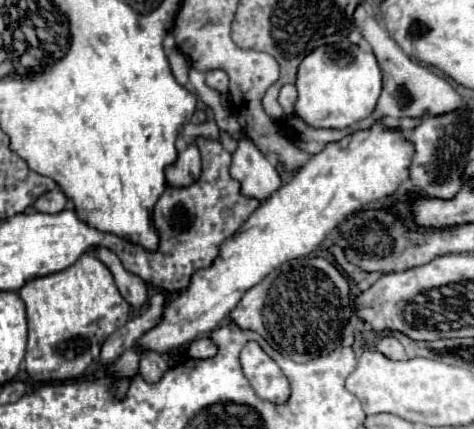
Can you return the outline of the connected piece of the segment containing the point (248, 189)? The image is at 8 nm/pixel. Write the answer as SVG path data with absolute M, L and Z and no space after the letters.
M239 138L237 142L231 162L231 176L241 182L241 192L245 196L257 200L269 198L281 186L277 168L271 166L269 160L247 138Z

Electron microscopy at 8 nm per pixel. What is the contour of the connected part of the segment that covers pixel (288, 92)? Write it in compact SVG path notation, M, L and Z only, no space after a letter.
M285 84L281 88L281 94L279 94L279 104L281 104L281 108L283 108L287 118L293 116L295 102L297 102L297 90L295 90L295 86L293 84Z

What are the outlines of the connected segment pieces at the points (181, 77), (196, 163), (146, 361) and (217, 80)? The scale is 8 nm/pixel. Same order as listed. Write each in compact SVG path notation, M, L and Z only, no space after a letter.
M175 50L175 52L169 56L169 62L171 62L171 72L173 72L175 80L177 80L181 86L185 86L185 84L187 84L187 74L189 74L189 62L187 62L187 58L185 58L179 50Z
M189 144L189 148L177 154L177 160L165 168L165 178L169 186L187 186L197 180L201 174L201 156L197 146Z
M145 352L139 364L139 374L143 376L145 382L159 382L163 378L163 374L169 370L167 358L157 354L157 352Z
M209 70L205 74L205 80L207 80L207 86L217 90L219 94L225 94L227 92L227 84L229 84L229 78L223 70Z

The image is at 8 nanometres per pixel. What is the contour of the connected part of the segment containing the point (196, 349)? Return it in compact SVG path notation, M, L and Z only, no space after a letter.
M203 336L203 338L197 338L195 342L191 342L191 346L187 348L187 354L191 358L213 358L217 354L217 346L211 342L209 336Z

